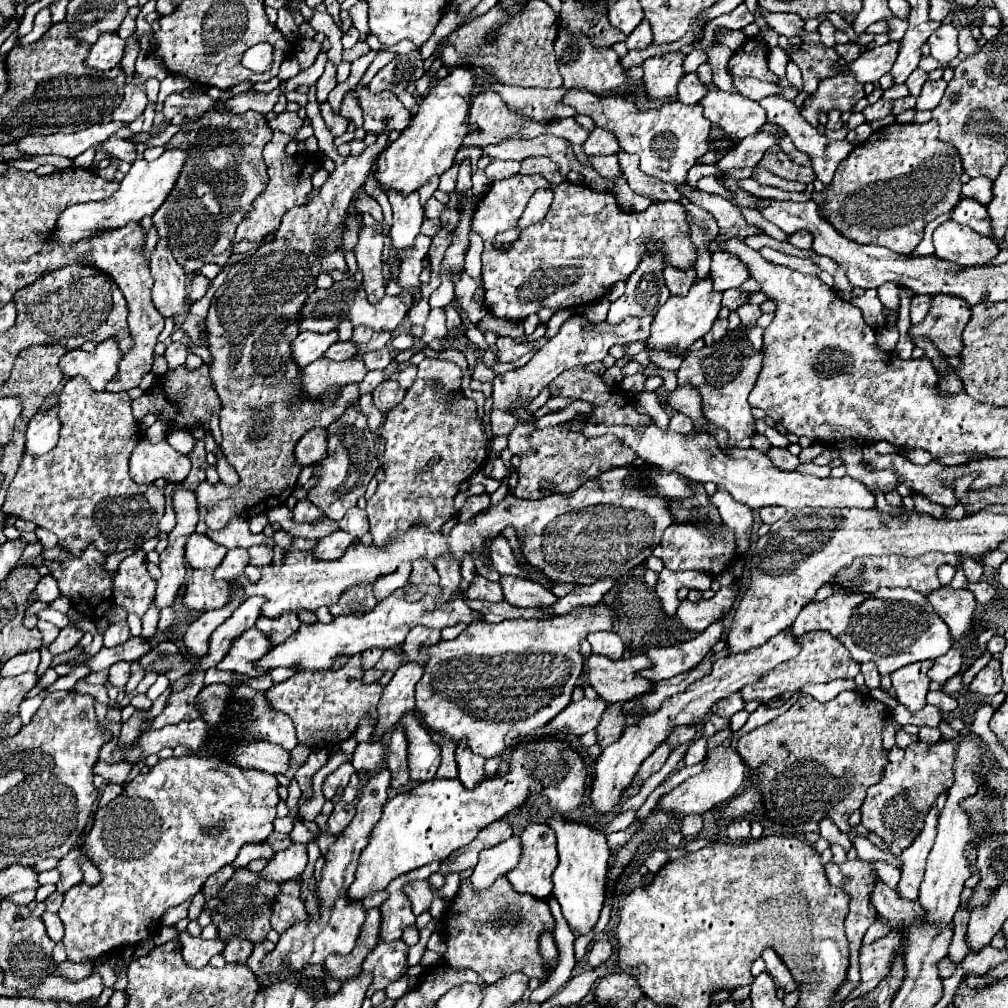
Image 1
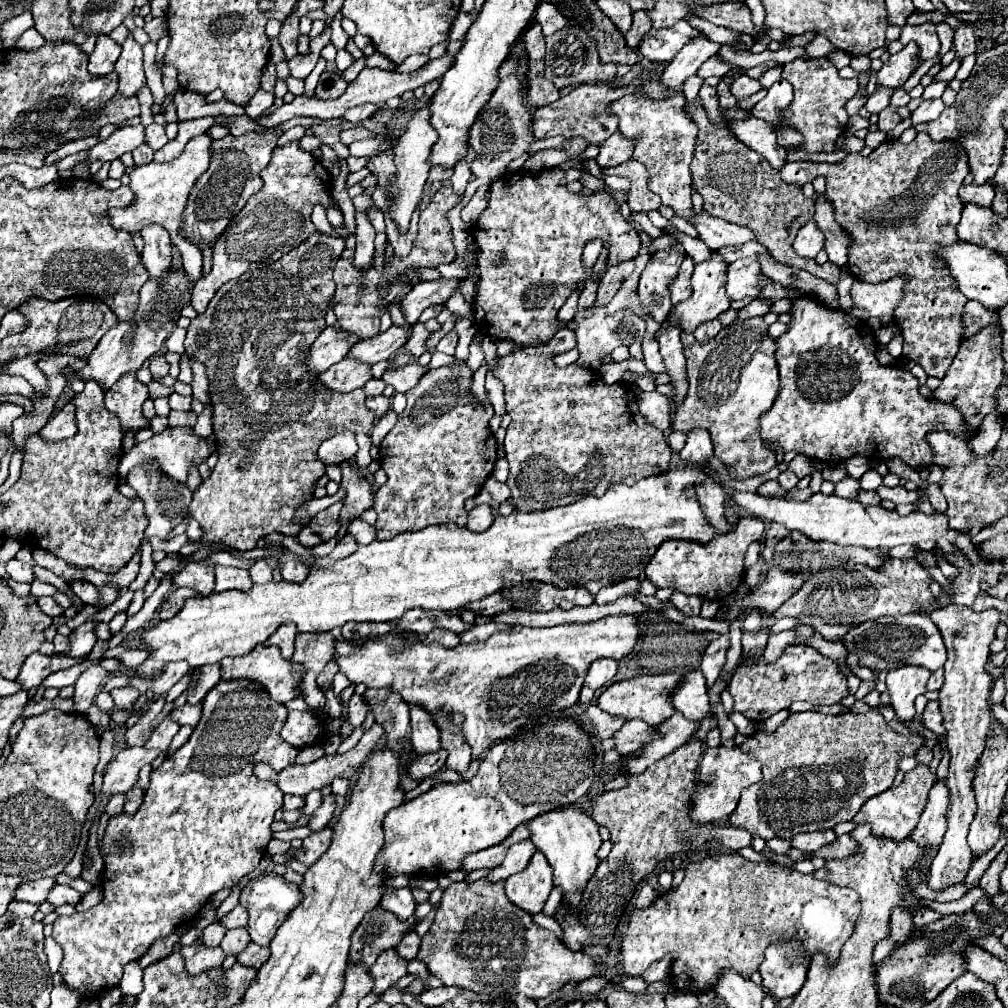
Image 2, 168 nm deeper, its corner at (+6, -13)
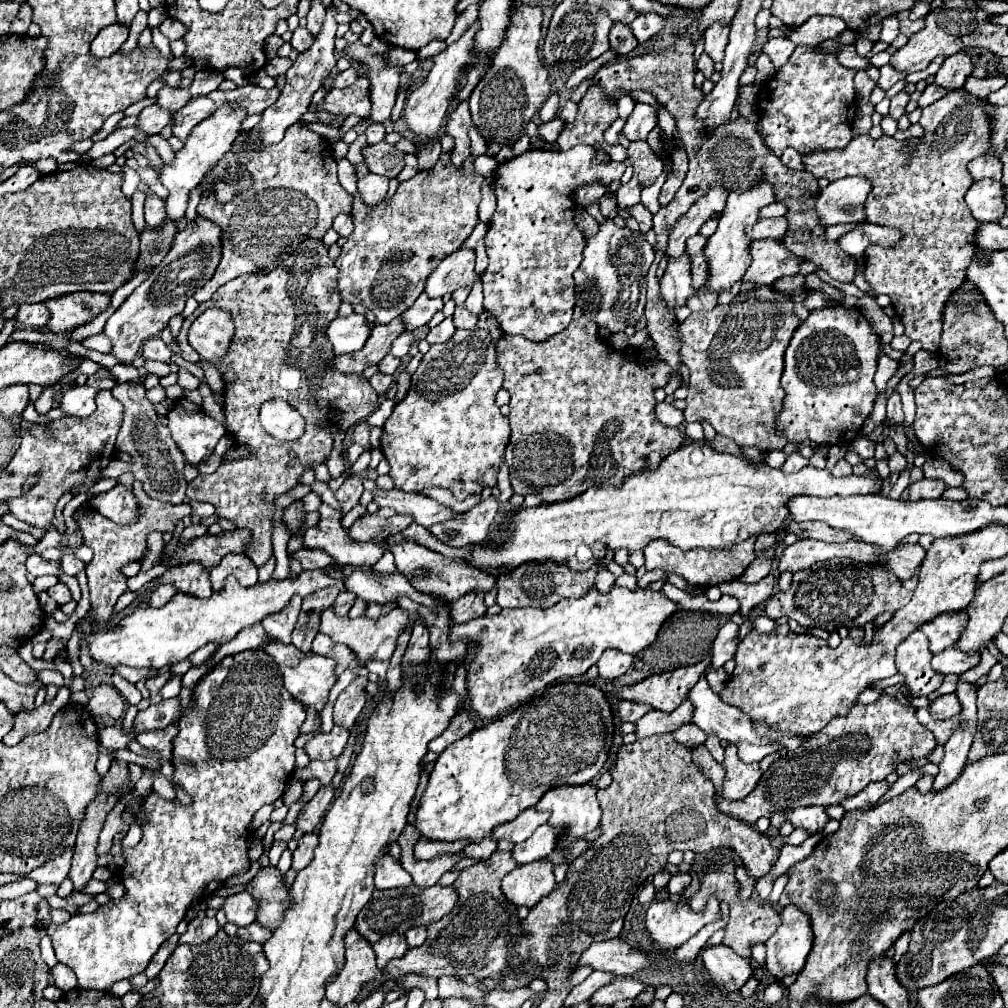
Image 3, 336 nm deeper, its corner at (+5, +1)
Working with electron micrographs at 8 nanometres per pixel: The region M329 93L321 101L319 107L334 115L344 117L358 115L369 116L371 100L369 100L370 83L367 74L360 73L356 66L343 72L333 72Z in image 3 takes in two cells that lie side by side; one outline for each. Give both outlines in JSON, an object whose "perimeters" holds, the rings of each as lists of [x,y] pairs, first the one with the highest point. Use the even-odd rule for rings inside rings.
{"perimeters":[[[[352,66],[343,72],[333,72],[332,84],[330,84],[329,89],[347,88],[347,86],[354,84],[358,78],[358,75],[360,75],[360,72],[356,66]]],[[[360,73],[354,84],[342,89],[328,89],[329,93],[321,101],[319,107],[334,115],[344,117],[358,115],[369,116],[371,100],[369,100],[370,83],[367,74]]]]}

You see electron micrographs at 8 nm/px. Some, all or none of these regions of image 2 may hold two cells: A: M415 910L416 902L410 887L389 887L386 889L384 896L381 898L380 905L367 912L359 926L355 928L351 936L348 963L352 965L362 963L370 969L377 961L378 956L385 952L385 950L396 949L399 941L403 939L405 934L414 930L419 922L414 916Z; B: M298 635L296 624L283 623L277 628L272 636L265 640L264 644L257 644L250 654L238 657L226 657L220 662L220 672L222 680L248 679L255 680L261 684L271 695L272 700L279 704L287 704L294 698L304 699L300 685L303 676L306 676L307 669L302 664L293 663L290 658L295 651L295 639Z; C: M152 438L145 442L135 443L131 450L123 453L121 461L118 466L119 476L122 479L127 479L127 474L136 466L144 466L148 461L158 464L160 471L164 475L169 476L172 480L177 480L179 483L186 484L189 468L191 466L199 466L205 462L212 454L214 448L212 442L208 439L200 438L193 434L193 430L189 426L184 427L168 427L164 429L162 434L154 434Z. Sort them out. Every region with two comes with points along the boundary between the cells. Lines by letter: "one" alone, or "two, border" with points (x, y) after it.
A: two, border (380, 906), (393, 913), (399, 919), (405, 919), (413, 915)
B: two, border (263, 645), (273, 644), (289, 659)
C: one

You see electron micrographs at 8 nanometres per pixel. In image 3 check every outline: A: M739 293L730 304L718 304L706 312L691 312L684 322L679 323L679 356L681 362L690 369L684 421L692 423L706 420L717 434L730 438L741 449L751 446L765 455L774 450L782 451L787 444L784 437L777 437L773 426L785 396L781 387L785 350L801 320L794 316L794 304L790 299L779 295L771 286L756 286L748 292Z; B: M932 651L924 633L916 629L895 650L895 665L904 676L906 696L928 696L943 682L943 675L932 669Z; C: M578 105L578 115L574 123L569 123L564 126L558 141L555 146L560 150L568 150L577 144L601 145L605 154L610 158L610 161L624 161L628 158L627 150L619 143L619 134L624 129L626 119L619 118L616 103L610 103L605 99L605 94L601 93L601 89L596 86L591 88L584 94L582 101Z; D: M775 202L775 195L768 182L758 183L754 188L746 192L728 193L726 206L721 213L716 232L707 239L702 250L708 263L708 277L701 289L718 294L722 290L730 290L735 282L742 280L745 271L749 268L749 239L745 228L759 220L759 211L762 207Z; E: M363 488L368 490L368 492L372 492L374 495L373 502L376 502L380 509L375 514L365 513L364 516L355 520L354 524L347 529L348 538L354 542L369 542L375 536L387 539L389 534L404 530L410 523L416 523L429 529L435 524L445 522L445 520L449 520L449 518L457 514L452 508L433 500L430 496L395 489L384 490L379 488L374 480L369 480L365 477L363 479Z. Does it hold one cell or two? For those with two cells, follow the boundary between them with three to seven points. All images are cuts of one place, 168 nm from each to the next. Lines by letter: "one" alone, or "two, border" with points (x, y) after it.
A: one
B: one
C: two, border (618, 118), (602, 133), (602, 137), (610, 145), (619, 144)
D: one
E: two, border (380, 508), (390, 508), (396, 513), (406, 514), (413, 522)

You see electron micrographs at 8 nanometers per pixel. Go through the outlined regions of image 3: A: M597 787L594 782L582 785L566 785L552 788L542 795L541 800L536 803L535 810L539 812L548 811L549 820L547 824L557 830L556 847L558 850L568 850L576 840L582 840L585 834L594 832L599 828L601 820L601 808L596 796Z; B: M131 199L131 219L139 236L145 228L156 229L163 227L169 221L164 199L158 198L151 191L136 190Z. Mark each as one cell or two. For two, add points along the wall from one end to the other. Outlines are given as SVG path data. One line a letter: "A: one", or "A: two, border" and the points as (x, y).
A: one
B: two, border (145, 193), (143, 215), (147, 226)

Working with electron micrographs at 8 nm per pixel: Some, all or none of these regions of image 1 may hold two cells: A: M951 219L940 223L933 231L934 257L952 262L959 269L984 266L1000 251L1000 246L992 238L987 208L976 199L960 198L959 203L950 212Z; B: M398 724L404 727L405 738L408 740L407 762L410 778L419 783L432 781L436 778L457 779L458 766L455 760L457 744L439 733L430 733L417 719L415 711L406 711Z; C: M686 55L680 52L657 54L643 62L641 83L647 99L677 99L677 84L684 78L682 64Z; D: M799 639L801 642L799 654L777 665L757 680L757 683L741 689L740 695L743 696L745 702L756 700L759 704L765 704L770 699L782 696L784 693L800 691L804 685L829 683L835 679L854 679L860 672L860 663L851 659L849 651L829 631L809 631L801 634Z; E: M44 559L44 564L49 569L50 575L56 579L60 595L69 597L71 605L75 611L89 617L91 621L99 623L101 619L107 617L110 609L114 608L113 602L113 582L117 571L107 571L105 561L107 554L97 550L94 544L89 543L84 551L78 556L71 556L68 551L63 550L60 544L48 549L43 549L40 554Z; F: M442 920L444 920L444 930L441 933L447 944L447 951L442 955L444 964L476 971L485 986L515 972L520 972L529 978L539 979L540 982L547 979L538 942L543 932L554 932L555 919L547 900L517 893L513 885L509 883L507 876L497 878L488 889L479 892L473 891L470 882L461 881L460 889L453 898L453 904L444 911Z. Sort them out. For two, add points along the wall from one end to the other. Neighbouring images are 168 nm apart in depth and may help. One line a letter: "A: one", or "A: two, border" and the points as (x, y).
A: two, border (950, 219), (966, 225), (978, 233), (991, 237)
B: two, border (430, 733), (431, 738), (439, 748), (439, 764), (435, 774), (436, 777)
C: one
D: one
E: one
F: one

